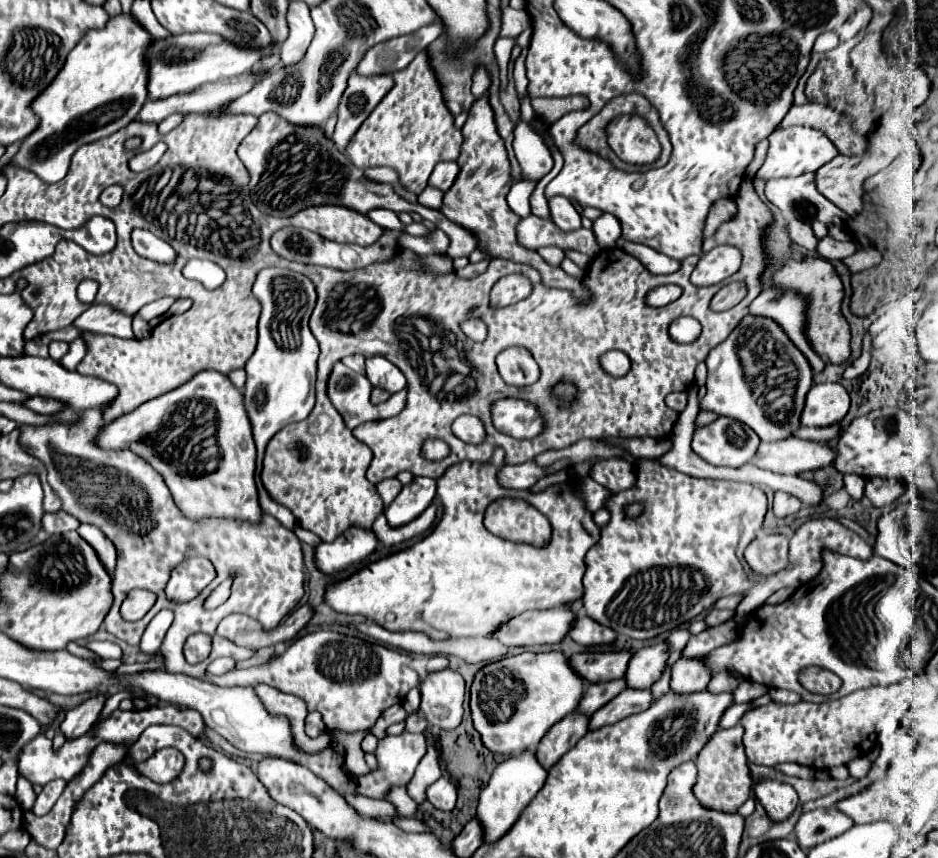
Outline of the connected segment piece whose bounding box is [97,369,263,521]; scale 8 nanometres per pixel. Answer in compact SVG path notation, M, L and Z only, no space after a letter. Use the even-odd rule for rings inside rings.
M205 369L197 373L191 381L183 383L181 387L143 403L133 413L115 419L101 431L97 441L103 449L135 449L135 445L141 445L141 449L135 449L135 453L139 453L147 463L151 463L153 469L161 473L177 507L189 519L229 517L243 521L259 521L263 515L257 501L257 487L253 479L255 441L251 433L251 421L243 405L243 393L229 381L227 375L215 369ZM181 407L185 409L183 417L175 417Z

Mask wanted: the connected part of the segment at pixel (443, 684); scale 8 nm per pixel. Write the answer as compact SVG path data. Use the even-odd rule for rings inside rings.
M453 669L427 673L419 683L421 711L431 727L455 729L463 717L465 681Z

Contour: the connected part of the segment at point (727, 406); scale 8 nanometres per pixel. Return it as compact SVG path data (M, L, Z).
M741 321L735 331L731 331L731 335L719 343L715 349L711 349L709 357L707 357L707 395L699 401L699 411L707 409L711 413L723 415L723 417L731 417L737 419L741 423L747 423L761 441L777 441L777 439L787 439L789 435L793 435L795 429L799 429L799 417L803 411L803 401L807 391L811 389L813 381L811 381L811 365L805 359L805 355L795 349L793 345L789 345L789 357L791 361L795 361L795 367L799 369L799 377L795 377L795 393L791 393L791 401L787 401L787 405L779 405L779 401L775 401L775 405L771 405L771 409L763 409L751 389L747 389L747 381L743 381L743 367L739 365L739 357L735 357L735 337L739 337L739 333L743 333L743 329L749 329L745 321Z

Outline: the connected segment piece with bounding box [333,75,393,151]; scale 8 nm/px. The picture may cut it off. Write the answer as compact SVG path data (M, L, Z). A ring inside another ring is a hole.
M351 75L349 85L339 103L339 121L333 133L333 141L343 151L365 117L377 107L377 103L391 91L393 77L359 77Z

